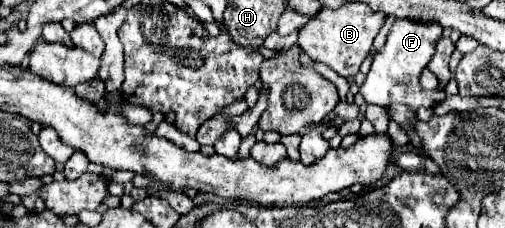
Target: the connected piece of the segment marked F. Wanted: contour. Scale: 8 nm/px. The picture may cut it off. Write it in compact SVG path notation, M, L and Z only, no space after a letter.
M408 18L396 20L384 48L374 56L370 72L366 74L366 82L360 88L360 94L364 96L366 104L376 104L386 108L392 102L400 102L412 110L418 110L420 106L434 108L436 104L444 102L446 98L444 92L426 92L418 84L420 72L430 62L432 50L436 46L436 38L440 36L442 36L442 26L438 22L422 22Z

